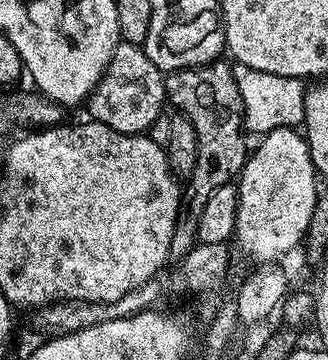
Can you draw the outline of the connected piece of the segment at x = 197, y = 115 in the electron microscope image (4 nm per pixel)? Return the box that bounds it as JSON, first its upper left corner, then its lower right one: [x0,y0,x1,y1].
[164,61,246,257]

